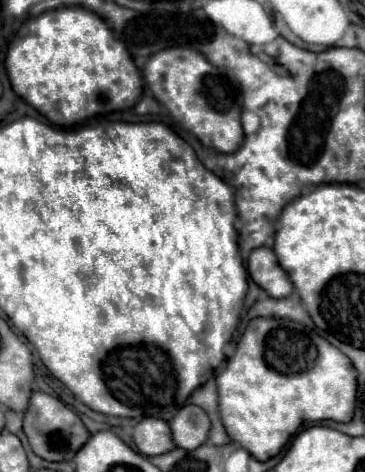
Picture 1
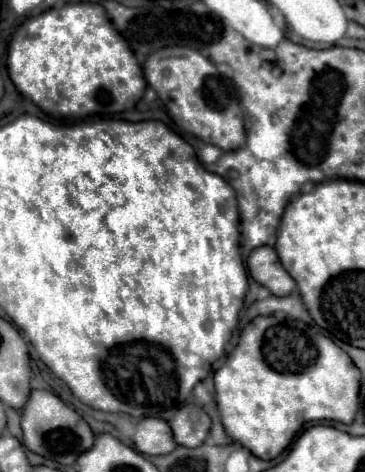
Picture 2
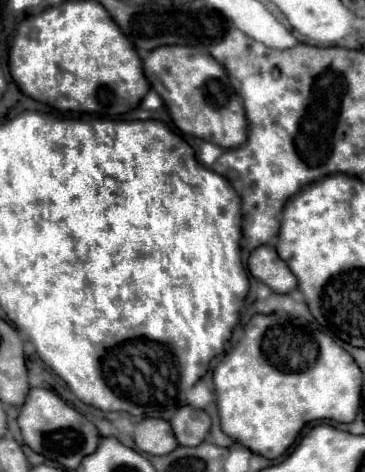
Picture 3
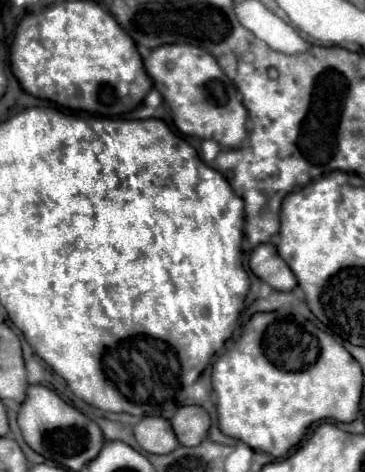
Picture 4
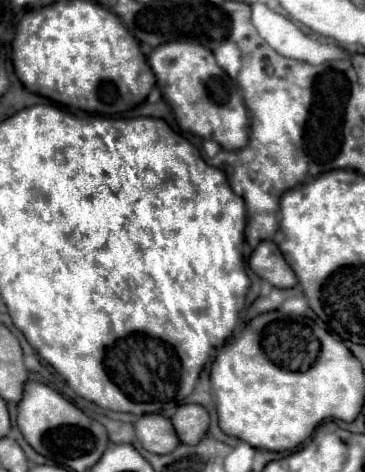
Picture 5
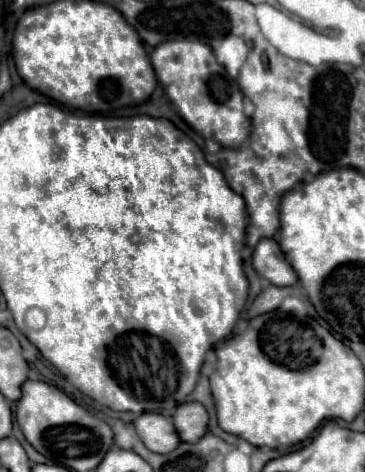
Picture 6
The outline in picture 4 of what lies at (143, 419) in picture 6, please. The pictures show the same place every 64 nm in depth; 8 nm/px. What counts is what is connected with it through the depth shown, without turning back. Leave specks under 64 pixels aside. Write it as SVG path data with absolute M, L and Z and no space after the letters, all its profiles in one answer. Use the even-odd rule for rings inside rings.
M144 416L134 426L136 442L150 454L168 454L178 446L172 424L162 416Z

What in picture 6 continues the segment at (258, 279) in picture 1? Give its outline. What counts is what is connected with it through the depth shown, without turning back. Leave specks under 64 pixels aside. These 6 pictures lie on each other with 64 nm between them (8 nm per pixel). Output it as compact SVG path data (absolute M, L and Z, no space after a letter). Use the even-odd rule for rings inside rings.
M262 238L252 254L252 266L254 270L268 278L276 286L292 286L298 282L296 272L286 262L278 242L274 238Z

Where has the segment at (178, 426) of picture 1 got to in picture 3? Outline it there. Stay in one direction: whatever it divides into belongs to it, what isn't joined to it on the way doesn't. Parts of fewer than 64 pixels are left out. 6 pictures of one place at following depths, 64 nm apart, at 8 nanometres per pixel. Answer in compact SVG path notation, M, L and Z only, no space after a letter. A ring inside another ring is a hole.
M182 406L170 420L170 424L176 440L182 446L198 446L206 440L206 434L210 430L210 416L200 408Z

